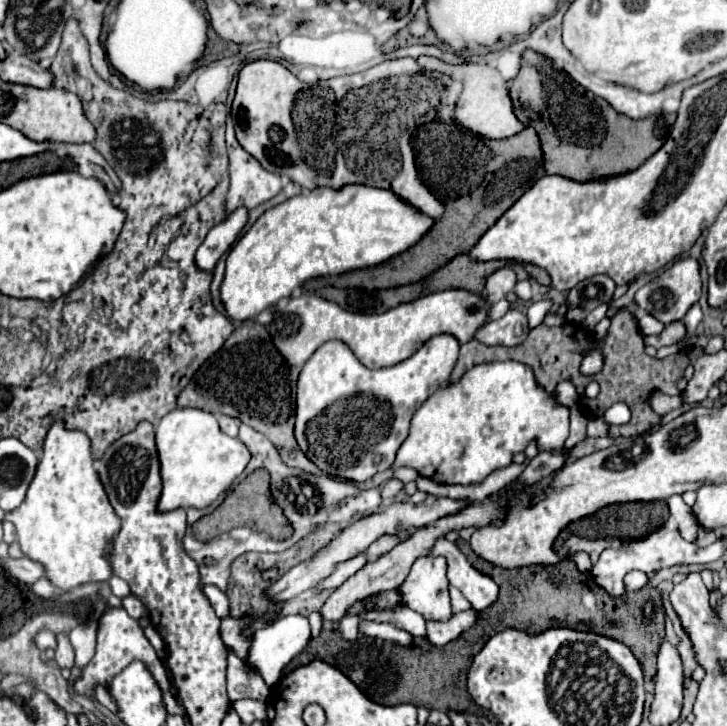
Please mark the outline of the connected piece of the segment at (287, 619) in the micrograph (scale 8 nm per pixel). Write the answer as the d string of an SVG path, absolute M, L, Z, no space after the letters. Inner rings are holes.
M284 616L264 628L258 628L252 634L252 642L250 642L250 650L246 654L246 658L242 660L250 670L256 670L262 680L272 688L280 676L282 676L282 668L294 658L298 656L310 642L310 624L308 618L304 616Z

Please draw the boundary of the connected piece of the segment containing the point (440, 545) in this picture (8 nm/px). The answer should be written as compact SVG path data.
M438 538L434 546L426 552L428 556L444 556L448 560L448 580L456 586L470 602L476 612L488 608L498 598L496 582L472 568L466 556L458 550L458 546L446 538Z

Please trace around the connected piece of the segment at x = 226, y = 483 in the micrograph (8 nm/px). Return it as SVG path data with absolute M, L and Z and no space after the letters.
M176 408L156 426L156 448L160 456L164 490L158 502L162 512L174 508L206 508L220 494L224 494L236 476L242 474L250 460L248 448L238 440L226 436L214 414L198 408Z

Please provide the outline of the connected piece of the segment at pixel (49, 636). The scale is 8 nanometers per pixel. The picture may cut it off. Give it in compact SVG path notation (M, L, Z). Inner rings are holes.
M42 630L42 632L36 636L36 644L38 644L40 650L56 648L56 634L54 634L54 632L48 632L48 630Z

